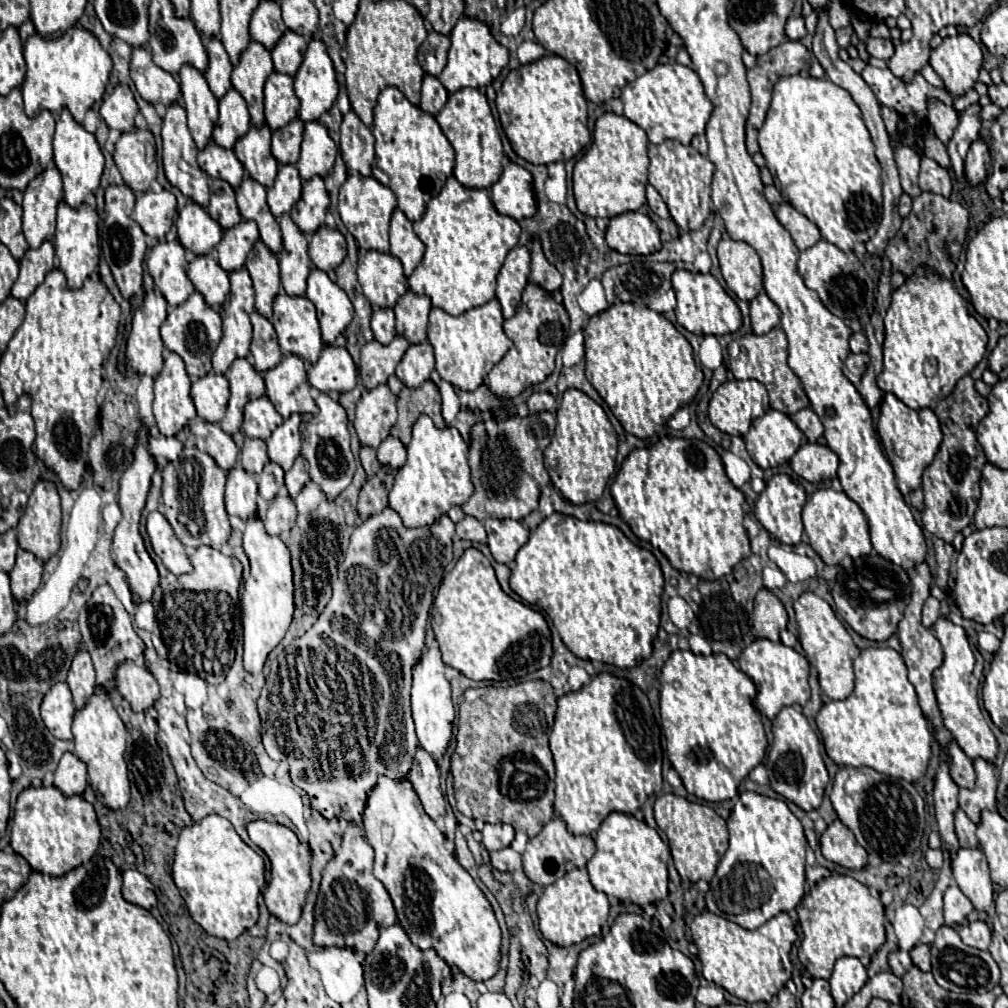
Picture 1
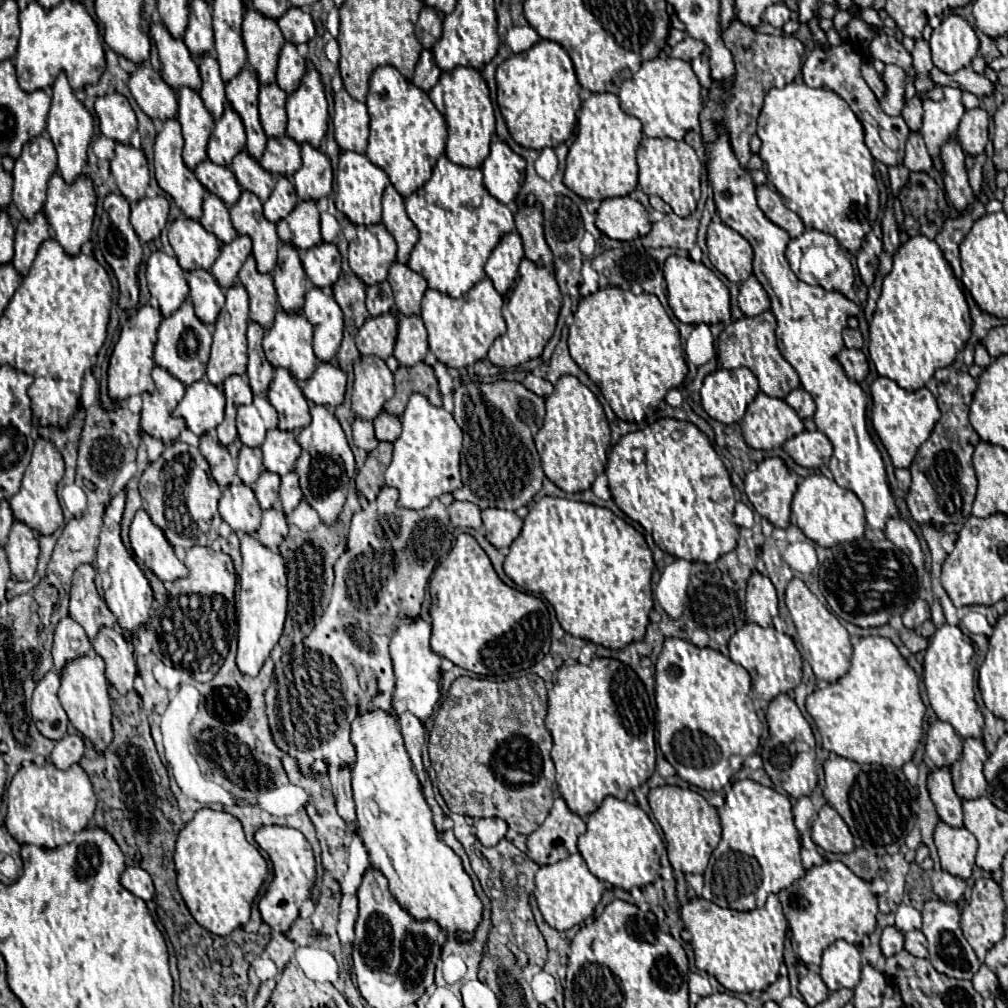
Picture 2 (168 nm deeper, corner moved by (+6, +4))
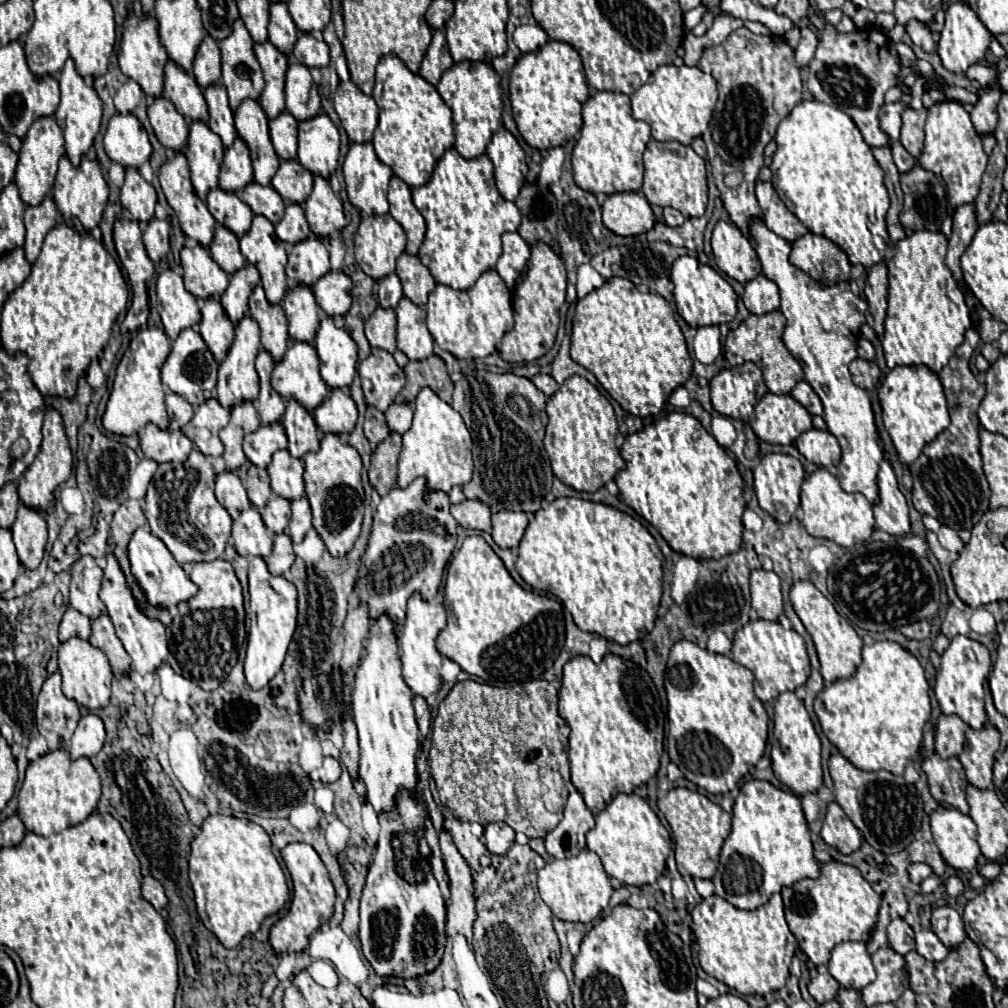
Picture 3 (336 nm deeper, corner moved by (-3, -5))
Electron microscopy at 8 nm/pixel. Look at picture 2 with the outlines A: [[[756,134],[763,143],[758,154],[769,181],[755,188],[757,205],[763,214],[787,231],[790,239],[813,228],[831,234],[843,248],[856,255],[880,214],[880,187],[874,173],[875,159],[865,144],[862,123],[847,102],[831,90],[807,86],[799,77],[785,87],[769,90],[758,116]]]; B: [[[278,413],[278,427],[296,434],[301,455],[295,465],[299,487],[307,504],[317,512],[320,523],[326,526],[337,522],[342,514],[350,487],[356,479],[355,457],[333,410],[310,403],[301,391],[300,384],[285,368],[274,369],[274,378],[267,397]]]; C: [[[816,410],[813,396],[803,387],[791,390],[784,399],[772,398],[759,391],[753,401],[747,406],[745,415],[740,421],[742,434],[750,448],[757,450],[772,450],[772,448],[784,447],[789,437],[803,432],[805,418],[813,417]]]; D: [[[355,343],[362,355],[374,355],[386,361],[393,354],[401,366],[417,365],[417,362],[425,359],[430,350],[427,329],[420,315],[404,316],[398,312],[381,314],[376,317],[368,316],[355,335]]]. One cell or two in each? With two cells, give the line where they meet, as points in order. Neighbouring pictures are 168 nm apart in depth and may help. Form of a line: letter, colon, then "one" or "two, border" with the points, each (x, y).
A: two, border (768, 183), (781, 196), (782, 201), (798, 216), (806, 228)
B: two, border (309, 402), (307, 405), (310, 413), (310, 422), (296, 434)
C: two, border (784, 399), (793, 410), (802, 420)
D: two, border (396, 312), (396, 336), (394, 338), (393, 353)

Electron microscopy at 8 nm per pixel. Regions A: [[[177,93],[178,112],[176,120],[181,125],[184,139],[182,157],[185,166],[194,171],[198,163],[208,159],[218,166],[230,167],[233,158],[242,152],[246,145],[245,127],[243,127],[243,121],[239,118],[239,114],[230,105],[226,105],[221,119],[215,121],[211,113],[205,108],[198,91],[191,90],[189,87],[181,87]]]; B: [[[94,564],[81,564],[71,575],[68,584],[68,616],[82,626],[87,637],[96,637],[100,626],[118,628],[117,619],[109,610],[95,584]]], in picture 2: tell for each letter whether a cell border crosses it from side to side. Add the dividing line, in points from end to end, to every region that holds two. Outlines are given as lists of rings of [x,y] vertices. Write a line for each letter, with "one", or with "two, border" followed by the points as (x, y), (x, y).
A: two, border (216, 121), (213, 124), (212, 132), (207, 141), (206, 153), (208, 158)
B: one

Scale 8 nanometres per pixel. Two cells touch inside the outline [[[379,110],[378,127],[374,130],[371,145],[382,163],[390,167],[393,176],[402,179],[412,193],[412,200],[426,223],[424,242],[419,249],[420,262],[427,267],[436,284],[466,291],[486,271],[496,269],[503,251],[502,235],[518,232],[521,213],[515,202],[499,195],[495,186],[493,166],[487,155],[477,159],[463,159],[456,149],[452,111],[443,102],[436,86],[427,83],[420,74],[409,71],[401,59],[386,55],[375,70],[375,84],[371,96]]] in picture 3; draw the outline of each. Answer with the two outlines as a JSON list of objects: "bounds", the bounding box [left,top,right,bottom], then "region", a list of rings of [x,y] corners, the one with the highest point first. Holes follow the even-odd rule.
[{"bounds":[371,55,454,190],"region":[[[394,55],[382,57],[376,66],[371,97],[379,110],[378,127],[371,142],[378,159],[390,167],[393,176],[402,179],[410,190],[426,185],[436,163],[454,147],[452,111],[443,102],[436,86],[427,83],[420,74],[409,71]]]},{"bounds":[411,149,521,291],"region":[[[456,149],[446,151],[436,163],[430,181],[411,193],[414,206],[426,223],[424,242],[417,256],[436,284],[457,291],[470,289],[483,273],[496,269],[503,251],[502,235],[518,232],[521,224],[515,202],[499,195],[486,154],[469,160],[463,159]]]}]

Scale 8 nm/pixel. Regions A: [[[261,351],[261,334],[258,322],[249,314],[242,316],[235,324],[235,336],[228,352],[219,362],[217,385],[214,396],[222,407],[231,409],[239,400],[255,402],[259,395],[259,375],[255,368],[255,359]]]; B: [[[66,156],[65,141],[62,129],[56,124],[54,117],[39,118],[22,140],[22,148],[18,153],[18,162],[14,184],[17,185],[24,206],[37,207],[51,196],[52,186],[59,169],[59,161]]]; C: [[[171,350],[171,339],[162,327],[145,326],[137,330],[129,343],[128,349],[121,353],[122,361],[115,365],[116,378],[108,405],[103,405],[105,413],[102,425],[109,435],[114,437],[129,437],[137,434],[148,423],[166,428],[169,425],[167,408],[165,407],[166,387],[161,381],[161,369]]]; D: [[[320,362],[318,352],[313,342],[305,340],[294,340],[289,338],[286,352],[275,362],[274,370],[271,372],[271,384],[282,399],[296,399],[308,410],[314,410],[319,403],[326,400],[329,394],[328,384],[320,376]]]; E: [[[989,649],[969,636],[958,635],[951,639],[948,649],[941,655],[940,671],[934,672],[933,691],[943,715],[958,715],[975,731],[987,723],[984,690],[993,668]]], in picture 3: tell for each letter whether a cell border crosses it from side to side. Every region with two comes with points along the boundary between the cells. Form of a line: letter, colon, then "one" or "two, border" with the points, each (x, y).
A: one
B: one
C: one
D: one
E: one

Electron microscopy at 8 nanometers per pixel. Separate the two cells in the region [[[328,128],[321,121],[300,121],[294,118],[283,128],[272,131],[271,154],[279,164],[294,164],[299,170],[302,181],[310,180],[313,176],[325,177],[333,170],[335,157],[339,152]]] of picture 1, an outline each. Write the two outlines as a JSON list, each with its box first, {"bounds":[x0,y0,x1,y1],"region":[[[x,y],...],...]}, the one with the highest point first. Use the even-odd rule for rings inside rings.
[{"bounds":[271,118,304,164],"region":[[[294,118],[283,128],[272,131],[271,154],[279,164],[294,164],[300,156],[304,122]]]},{"bounds":[296,121,339,181],"region":[[[321,121],[304,122],[300,156],[296,163],[302,181],[310,180],[313,176],[325,177],[334,168],[339,146],[327,129]]]}]

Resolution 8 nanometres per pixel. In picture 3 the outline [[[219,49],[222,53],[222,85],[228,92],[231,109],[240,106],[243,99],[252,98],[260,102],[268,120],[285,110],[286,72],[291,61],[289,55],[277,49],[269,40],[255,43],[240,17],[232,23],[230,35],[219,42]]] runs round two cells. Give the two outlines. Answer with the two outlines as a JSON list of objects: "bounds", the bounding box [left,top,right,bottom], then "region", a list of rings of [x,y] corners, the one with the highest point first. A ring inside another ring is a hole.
[{"bounds":[219,17,264,109],"region":[[[237,17],[232,23],[230,35],[219,42],[220,53],[222,53],[222,85],[228,92],[228,100],[231,109],[240,106],[243,99],[259,99],[264,87],[263,71],[258,58],[254,54],[253,41],[244,21]]]},{"bounds":[253,40,291,120],"region":[[[269,40],[255,43],[253,50],[261,65],[265,82],[257,101],[266,112],[268,120],[274,119],[279,112],[285,110],[286,72],[291,59]]]}]

